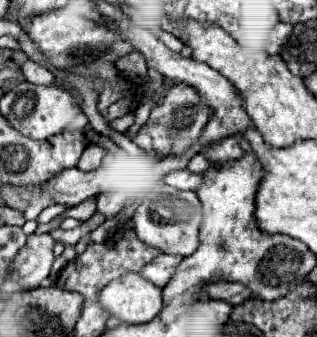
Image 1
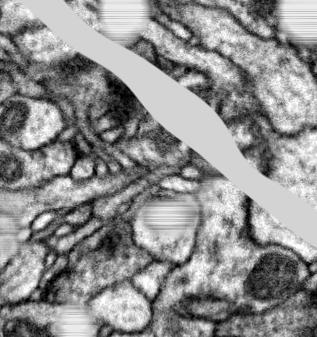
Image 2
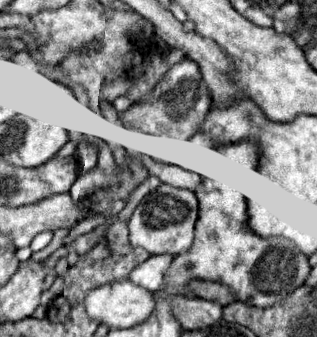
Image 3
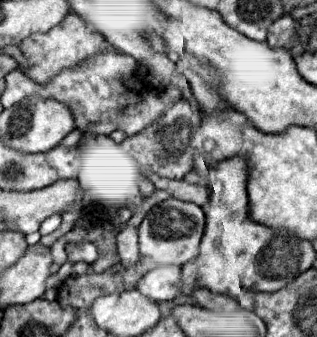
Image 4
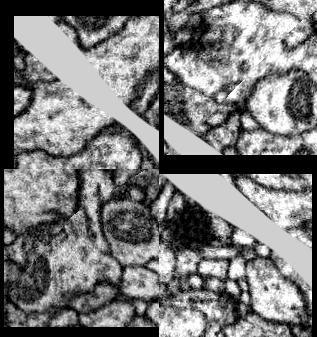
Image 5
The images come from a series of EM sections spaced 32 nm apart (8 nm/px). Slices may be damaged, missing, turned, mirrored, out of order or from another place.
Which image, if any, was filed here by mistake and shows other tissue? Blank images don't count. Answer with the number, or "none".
none

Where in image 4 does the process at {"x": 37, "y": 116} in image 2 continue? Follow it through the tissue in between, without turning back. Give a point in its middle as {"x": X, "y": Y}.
{"x": 35, "y": 126}

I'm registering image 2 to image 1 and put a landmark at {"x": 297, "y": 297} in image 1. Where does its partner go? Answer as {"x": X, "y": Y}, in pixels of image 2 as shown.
{"x": 290, "y": 305}

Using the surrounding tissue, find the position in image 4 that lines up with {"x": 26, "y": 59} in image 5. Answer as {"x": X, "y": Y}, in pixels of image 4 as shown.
{"x": 299, "y": 26}

